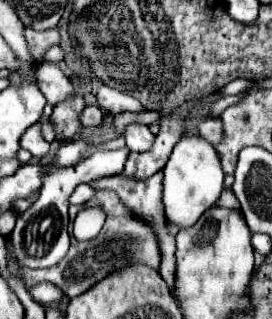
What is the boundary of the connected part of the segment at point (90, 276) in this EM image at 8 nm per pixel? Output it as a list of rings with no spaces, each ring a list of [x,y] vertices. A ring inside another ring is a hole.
[[[101,191],[101,209],[107,213],[107,221],[105,221],[101,233],[95,239],[77,241],[75,237],[71,237],[69,253],[55,267],[49,267],[49,269],[19,267],[19,273],[23,275],[27,285],[37,285],[41,281],[51,281],[67,297],[77,297],[77,295],[85,293],[89,287],[93,287],[97,281],[101,281],[107,273],[111,273],[115,269],[121,269],[129,263],[143,261],[143,263],[147,263],[155,269],[159,267],[159,247],[157,247],[155,233],[149,229],[149,225],[145,225],[141,221],[135,221],[127,213],[127,209],[121,205],[117,195],[111,193],[111,191]]]

